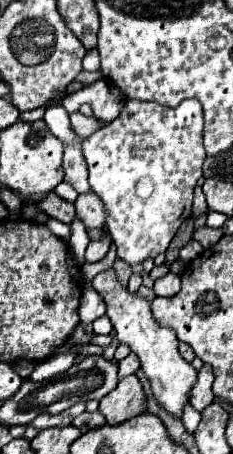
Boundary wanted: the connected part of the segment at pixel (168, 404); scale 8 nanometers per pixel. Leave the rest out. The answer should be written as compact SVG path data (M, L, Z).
M114 270L100 272L92 280L92 286L106 300L106 308L108 308L106 316L110 318L118 340L128 344L130 350L134 350L134 354L140 358L142 370L144 370L146 378L150 380L154 400L168 414L182 420L182 412L184 412L184 406L190 404L190 390L194 388L194 384L198 380L198 372L192 368L192 364L188 364L180 356L178 338L174 336L174 330L158 328L158 324L154 324L154 318L150 316L150 304L144 298L140 298L138 294L130 294L126 288L122 288L118 284L118 278L116 278Z

